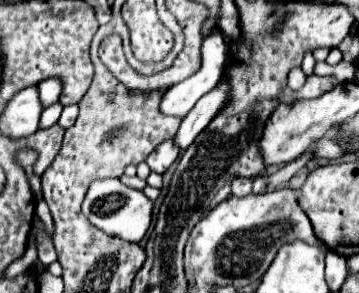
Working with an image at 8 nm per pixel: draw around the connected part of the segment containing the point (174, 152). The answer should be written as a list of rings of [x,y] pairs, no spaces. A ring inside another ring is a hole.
[[[167,140],[167,142],[159,144],[159,146],[149,154],[149,158],[147,158],[145,162],[147,162],[147,166],[149,166],[153,172],[163,174],[163,172],[177,160],[177,156],[179,156],[179,150],[173,146],[173,140]]]

